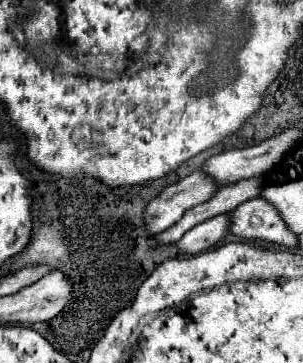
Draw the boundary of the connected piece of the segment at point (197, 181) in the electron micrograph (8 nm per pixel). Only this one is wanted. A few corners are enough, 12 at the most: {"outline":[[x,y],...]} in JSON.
{"outline":[[193,172],[165,188],[145,210],[147,232],[171,228],[207,202],[219,182]]}

